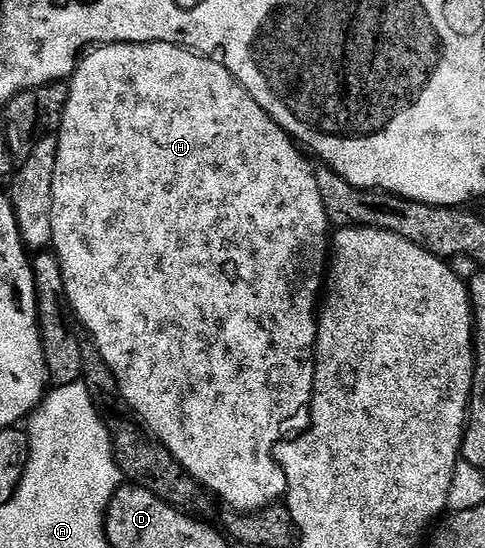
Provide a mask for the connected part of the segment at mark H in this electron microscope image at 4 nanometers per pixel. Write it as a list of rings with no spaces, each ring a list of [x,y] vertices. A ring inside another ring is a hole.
[[[142,42],[142,43],[140,43],[140,44],[130,44],[130,43],[120,43],[120,44],[103,44],[103,45],[100,45],[100,46],[99,46],[99,47],[98,47],[98,48],[95,48],[95,49],[92,49],[92,50],[91,50],[91,51],[90,51],[90,53],[88,53],[88,54],[87,54],[87,55],[86,55],[86,57],[84,57],[84,58],[83,58],[83,59],[82,59],[82,61],[80,61],[80,63],[79,63],[79,65],[78,65],[78,67],[77,67],[77,69],[76,69],[76,71],[75,71],[75,73],[74,73],[74,75],[73,75],[73,77],[72,77],[72,78],[71,78],[71,79],[70,79],[70,82],[69,82],[69,89],[70,89],[70,94],[69,94],[69,96],[68,96],[68,100],[67,100],[67,102],[66,102],[66,106],[64,106],[64,107],[63,107],[63,109],[62,109],[62,113],[61,113],[61,125],[62,125],[62,124],[63,124],[63,127],[61,127],[61,128],[60,128],[60,130],[59,130],[59,131],[57,131],[57,137],[58,137],[58,140],[59,140],[59,152],[58,152],[58,154],[57,154],[57,168],[56,168],[56,169],[55,169],[55,176],[54,176],[54,178],[53,178],[53,236],[52,236],[52,237],[51,237],[51,246],[52,246],[52,247],[53,247],[53,251],[54,251],[54,250],[55,250],[55,254],[54,254],[54,257],[55,257],[55,258],[56,258],[56,259],[57,259],[57,261],[58,261],[58,262],[59,262],[59,264],[60,264],[60,270],[61,270],[61,272],[62,272],[62,273],[63,273],[63,274],[64,274],[64,291],[65,291],[65,298],[66,298],[66,301],[67,301],[67,302],[68,302],[68,303],[69,303],[69,306],[70,306],[70,302],[69,302],[69,301],[71,301],[71,306],[72,306],[72,308],[73,308],[73,309],[75,309],[75,314],[76,314],[76,316],[77,316],[77,317],[79,317],[79,322],[80,322],[80,324],[81,324],[81,325],[83,325],[83,326],[84,326],[84,328],[85,328],[85,329],[87,329],[87,330],[88,330],[88,332],[89,332],[89,333],[91,333],[91,334],[92,334],[92,335],[91,335],[91,334],[88,334],[88,335],[90,335],[90,337],[91,337],[91,338],[92,338],[92,339],[93,339],[93,341],[94,341],[94,344],[95,344],[95,346],[96,346],[96,348],[97,348],[97,349],[99,349],[99,351],[100,351],[100,352],[101,352],[101,356],[102,356],[102,357],[103,357],[103,365],[104,365],[104,367],[106,367],[106,369],[107,369],[107,370],[108,370],[108,371],[109,371],[109,370],[110,370],[110,369],[111,369],[111,374],[112,374],[112,376],[113,376],[113,377],[115,377],[115,382],[116,382],[116,384],[117,384],[117,385],[119,385],[119,394],[120,394],[120,396],[121,396],[121,397],[123,397],[123,398],[124,398],[124,400],[125,400],[125,401],[127,401],[127,406],[128,406],[128,408],[129,408],[129,409],[131,409],[131,410],[132,410],[132,412],[133,412],[133,413],[135,413],[135,414],[136,414],[136,416],[135,416],[135,415],[134,415],[134,417],[135,417],[135,418],[136,418],[136,419],[138,419],[138,421],[139,421],[139,422],[140,422],[140,423],[141,423],[141,426],[142,426],[142,422],[141,422],[141,421],[143,421],[143,426],[144,426],[144,427],[143,427],[143,426],[142,426],[142,429],[143,429],[143,430],[144,430],[144,431],[146,431],[146,433],[147,433],[147,434],[148,434],[148,435],[150,435],[150,437],[151,437],[151,438],[152,438],[152,439],[154,439],[154,441],[156,441],[156,442],[158,442],[158,443],[159,443],[159,445],[161,445],[161,446],[163,446],[163,447],[164,447],[164,449],[166,449],[166,450],[167,450],[167,451],[168,451],[168,452],[169,452],[169,453],[171,453],[171,455],[172,455],[172,457],[174,457],[174,458],[175,458],[175,462],[176,462],[176,464],[178,464],[178,466],[179,466],[179,467],[181,467],[181,469],[183,469],[183,470],[184,470],[184,472],[186,472],[186,473],[187,473],[187,474],[188,474],[188,476],[189,476],[189,477],[191,477],[191,479],[192,479],[192,480],[193,480],[193,481],[194,481],[194,482],[195,482],[195,483],[197,483],[197,484],[198,484],[198,485],[199,485],[199,486],[200,486],[200,487],[202,487],[202,489],[203,489],[203,486],[204,486],[204,488],[205,488],[205,489],[207,489],[207,490],[208,490],[208,492],[209,492],[209,493],[211,493],[211,494],[216,494],[216,496],[217,496],[217,497],[219,497],[219,498],[220,498],[220,500],[221,500],[221,501],[223,501],[223,502],[224,502],[224,504],[225,504],[225,505],[227,505],[227,506],[228,506],[228,508],[229,508],[229,509],[231,509],[231,510],[236,510],[236,512],[237,512],[237,513],[239,513],[239,514],[243,514],[243,515],[239,515],[239,516],[255,516],[255,515],[258,515],[258,514],[259,514],[259,513],[260,513],[260,512],[263,512],[263,511],[266,511],[266,510],[263,510],[263,509],[265,509],[265,508],[266,508],[266,506],[271,506],[271,505],[273,505],[273,504],[274,504],[274,502],[279,502],[279,503],[282,503],[282,502],[283,502],[283,501],[284,501],[284,499],[286,499],[286,497],[287,497],[287,481],[286,481],[286,480],[285,480],[285,472],[284,472],[284,471],[283,471],[283,470],[282,470],[282,469],[281,469],[281,467],[280,467],[280,466],[279,466],[279,464],[278,464],[278,462],[276,462],[276,460],[275,460],[275,447],[276,447],[276,446],[278,446],[278,445],[279,445],[279,443],[280,443],[280,442],[282,442],[282,441],[284,441],[284,439],[286,439],[286,438],[287,438],[287,437],[288,437],[288,436],[291,436],[291,435],[294,435],[294,434],[295,434],[295,433],[296,433],[296,432],[303,432],[303,431],[306,431],[306,429],[307,429],[307,427],[308,427],[308,426],[310,426],[310,425],[311,425],[311,396],[312,396],[312,394],[313,394],[313,392],[314,392],[314,370],[315,370],[315,341],[316,341],[316,340],[317,340],[317,332],[318,332],[318,331],[319,331],[319,324],[318,324],[318,321],[317,321],[317,311],[318,311],[318,310],[319,310],[319,309],[320,309],[320,306],[321,306],[321,295],[322,295],[322,294],[323,294],[323,293],[324,293],[324,290],[325,290],[325,275],[326,275],[326,274],[327,274],[327,273],[328,273],[328,270],[329,270],[329,258],[328,258],[328,255],[326,255],[326,256],[325,256],[325,255],[323,255],[323,253],[325,253],[325,252],[326,252],[326,250],[327,250],[327,253],[328,253],[328,250],[329,250],[329,234],[328,234],[328,238],[327,238],[327,226],[328,226],[328,227],[329,227],[329,219],[328,219],[328,216],[327,216],[327,213],[326,213],[326,212],[325,212],[325,204],[321,204],[321,192],[317,192],[317,180],[316,180],[316,179],[315,179],[315,166],[314,166],[314,165],[312,165],[312,163],[310,163],[310,164],[309,164],[309,163],[307,163],[307,158],[308,158],[308,155],[307,155],[307,154],[306,154],[306,153],[304,153],[304,151],[303,151],[303,150],[302,150],[302,149],[300,149],[300,147],[299,147],[299,146],[298,146],[298,145],[297,145],[297,143],[296,143],[296,141],[295,141],[295,139],[294,139],[294,138],[292,138],[292,137],[291,137],[291,135],[290,135],[290,134],[288,134],[288,133],[287,133],[287,131],[285,131],[285,130],[282,130],[282,129],[281,129],[281,128],[280,128],[280,126],[279,126],[279,125],[278,125],[278,124],[277,124],[277,123],[275,123],[275,121],[274,121],[274,120],[273,120],[273,119],[271,119],[271,117],[269,117],[269,116],[268,116],[268,114],[267,114],[267,113],[265,113],[265,112],[264,112],[264,110],[263,110],[263,109],[262,109],[262,108],[261,108],[261,104],[257,104],[257,100],[253,100],[253,96],[249,96],[249,92],[248,92],[248,91],[247,91],[247,90],[246,90],[246,89],[245,89],[245,87],[243,87],[243,86],[242,86],[242,85],[241,85],[241,83],[240,83],[240,82],[238,82],[238,80],[237,80],[237,79],[235,79],[235,77],[233,77],[233,76],[232,76],[232,74],[230,74],[230,72],[229,72],[229,71],[227,71],[227,70],[226,70],[226,69],[225,69],[225,67],[224,67],[224,66],[223,66],[223,65],[221,65],[221,63],[220,63],[220,62],[214,62],[214,60],[213,60],[213,59],[212,59],[212,58],[202,58],[202,57],[201,57],[201,55],[199,55],[199,54],[195,54],[195,53],[194,53],[194,52],[192,52],[192,51],[191,51],[191,50],[186,50],[186,49],[184,49],[184,47],[183,47],[183,46],[173,46],[173,45],[171,45],[171,44],[165,44],[165,43],[164,43],[164,42]]]

